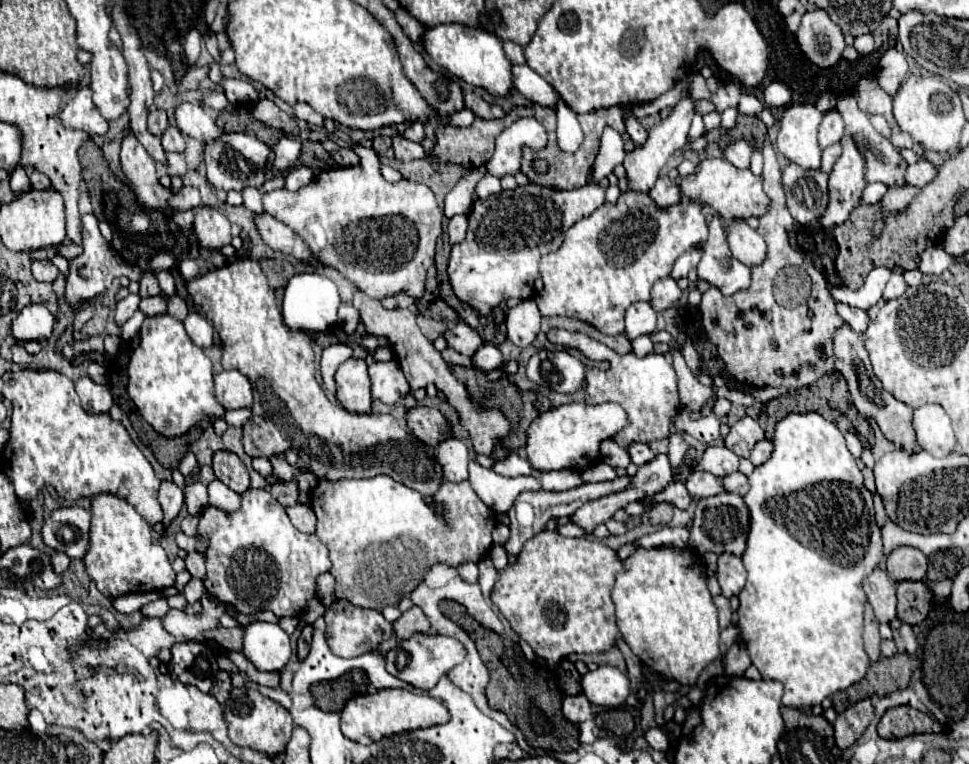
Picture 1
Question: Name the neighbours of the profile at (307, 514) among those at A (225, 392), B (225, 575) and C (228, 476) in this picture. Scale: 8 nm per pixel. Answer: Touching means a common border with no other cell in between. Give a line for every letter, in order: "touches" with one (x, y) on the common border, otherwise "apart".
A: apart
B: touches (295, 526)
C: apart

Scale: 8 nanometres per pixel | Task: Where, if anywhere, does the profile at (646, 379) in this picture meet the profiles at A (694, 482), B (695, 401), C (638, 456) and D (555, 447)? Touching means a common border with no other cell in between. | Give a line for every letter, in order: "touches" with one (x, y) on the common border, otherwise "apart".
A: apart
B: touches (677, 385)
C: touches (637, 441)
D: touches (616, 404)

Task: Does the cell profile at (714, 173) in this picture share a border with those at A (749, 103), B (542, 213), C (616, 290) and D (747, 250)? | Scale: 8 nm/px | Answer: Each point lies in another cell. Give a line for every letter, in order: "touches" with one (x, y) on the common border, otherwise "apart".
A: apart
B: apart
C: touches (690, 199)
D: touches (735, 218)

